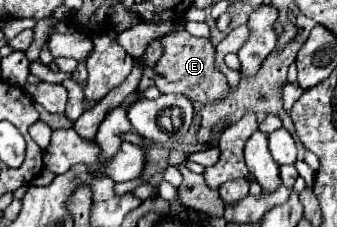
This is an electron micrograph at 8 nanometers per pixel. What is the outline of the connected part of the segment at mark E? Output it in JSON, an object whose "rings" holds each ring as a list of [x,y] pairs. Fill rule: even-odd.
{"rings":[[[181,30],[167,34],[163,40],[165,52],[155,66],[155,86],[161,94],[183,94],[191,102],[219,102],[229,94],[229,84],[223,72],[215,70],[215,48],[205,38],[195,38]]]}

